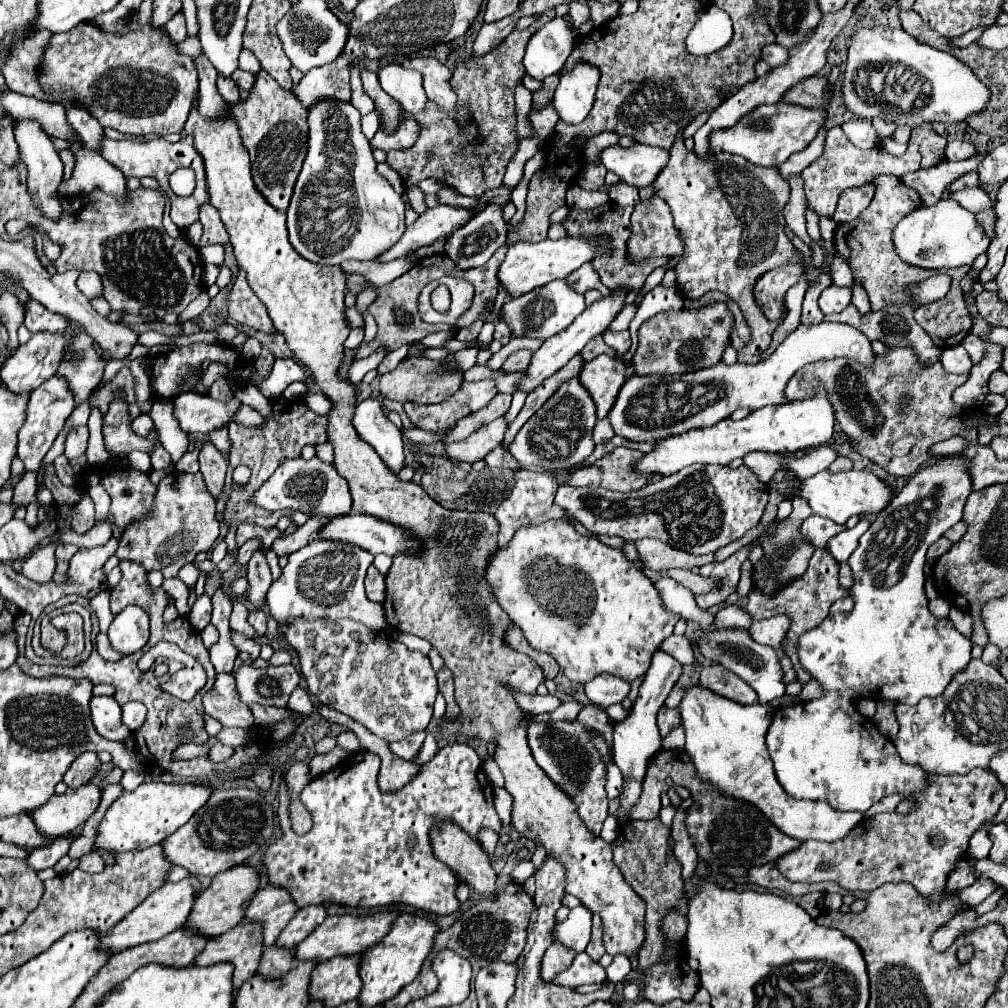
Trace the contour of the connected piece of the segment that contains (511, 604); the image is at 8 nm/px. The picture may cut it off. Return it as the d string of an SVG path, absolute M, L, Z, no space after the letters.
M549 520L549 522L537 524L537 526L521 526L505 548L497 548L495 554L489 556L489 564L485 568L485 578L487 578L487 582L489 582L491 590L493 590L493 598L507 612L507 616L523 630L523 634L529 640L529 644L535 650L541 650L541 652L547 652L549 656L553 656L557 660L557 664L563 668L565 676L569 680L581 682L581 684L593 680L597 674L603 674L603 672L613 674L613 676L619 676L619 678L625 678L627 682L633 682L635 678L643 676L647 672L649 664L651 664L653 652L657 652L657 648L673 634L675 624L681 620L679 614L673 614L671 610L667 610L663 606L663 600L659 596L659 590L653 586L653 582L637 566L633 566L631 562L625 560L625 556L623 556L621 550L609 548L603 542L599 542L597 538L593 538L593 536L579 534L573 528L573 524L569 524L567 520Z

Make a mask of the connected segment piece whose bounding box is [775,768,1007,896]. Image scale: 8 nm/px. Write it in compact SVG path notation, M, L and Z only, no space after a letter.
M973 768L961 776L927 774L927 786L911 798L915 806L909 814L877 814L837 842L807 840L775 864L793 882L831 880L849 892L871 892L887 882L909 882L923 896L941 894L947 876L961 860L969 858L969 838L985 820L997 814L1005 796L999 780L987 768Z

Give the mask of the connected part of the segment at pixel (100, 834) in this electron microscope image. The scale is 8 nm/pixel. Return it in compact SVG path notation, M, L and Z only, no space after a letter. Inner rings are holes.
M143 782L133 792L123 790L121 796L107 808L99 828L97 828L97 840L93 848L101 852L127 852L137 848L149 848L155 844L161 844L165 836L173 834L181 824L197 812L205 804L205 800L211 796L211 788L205 788L201 784L155 784L155 782Z

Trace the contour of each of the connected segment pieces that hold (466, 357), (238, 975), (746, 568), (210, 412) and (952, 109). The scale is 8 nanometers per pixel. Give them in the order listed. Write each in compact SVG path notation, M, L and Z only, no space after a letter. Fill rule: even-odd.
M469 347L459 350L455 353L455 359L459 364L459 368L464 372L475 365L478 350L476 347Z
M239 922L229 932L217 936L217 938L209 938L207 946L203 948L203 952L193 960L193 966L213 966L217 962L233 964L235 966L235 970L233 970L233 990L239 990L241 984L255 974L257 964L261 960L261 952L263 952L261 928L257 928L257 924L241 924Z
M746 560L742 566L741 566L741 577L740 577L740 582L737 586L737 590L736 593L740 596L740 597L744 597L746 596L749 591L752 589L752 578L751 578L751 570L752 570L752 566L753 565L751 563L750 560Z
M187 392L177 396L173 404L175 404L175 418L179 420L185 432L209 434L213 430L229 426L235 420L235 414L239 412L243 402L239 398L221 402L209 396Z
M875 26L875 28L861 28L855 36L853 42L849 46L849 56L847 56L847 70L845 70L845 78L843 78L843 100L845 106L857 114L859 118L871 120L875 116L881 116L885 120L893 120L899 126L909 124L909 126L917 126L925 120L935 120L935 122L943 122L943 124L957 124L957 122L965 122L969 116L981 114L987 108L989 102L989 88L985 84L981 84L977 80L977 76L971 76L971 68L965 66L965 62L957 60L955 56L951 56L949 52L925 46L921 42L917 42L913 36L909 36L905 30L891 30L887 26ZM893 64L901 64L903 68L917 72L917 76L925 82L931 84L931 94L929 100L923 108L913 108L909 114L897 114L891 112L891 108L885 108L881 102L867 102L865 98L861 98L855 92L855 76L861 68L865 66L893 66Z

